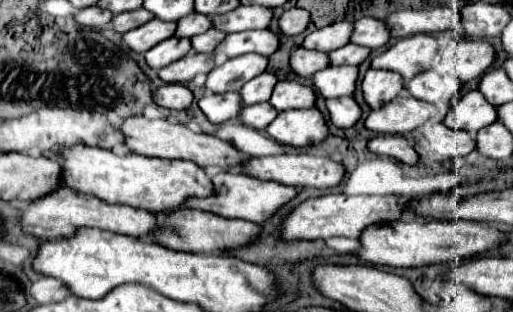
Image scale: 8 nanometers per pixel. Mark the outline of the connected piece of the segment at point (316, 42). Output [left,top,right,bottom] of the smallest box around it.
[302,20,350,52]

